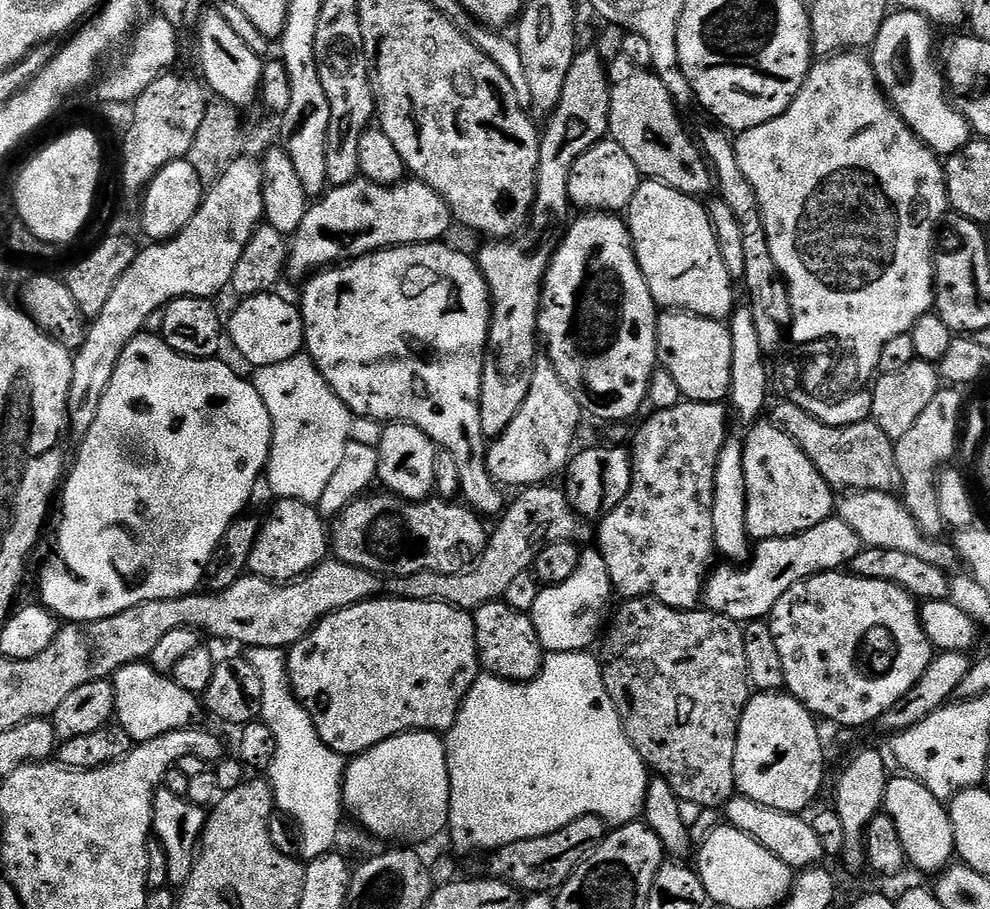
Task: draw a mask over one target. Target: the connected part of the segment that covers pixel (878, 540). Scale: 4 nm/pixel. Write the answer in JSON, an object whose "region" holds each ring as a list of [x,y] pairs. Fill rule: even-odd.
{"region":[[[849,491],[845,495],[848,497],[839,501],[838,515],[846,522],[846,526],[850,526],[850,530],[854,530],[854,534],[858,534],[861,545],[882,550],[898,550],[901,554],[914,554],[914,558],[922,558],[922,562],[930,562],[930,566],[951,569],[951,564],[955,565],[958,560],[955,547],[951,543],[943,544],[943,539],[927,536],[918,526],[918,522],[914,522],[903,499],[899,495],[892,495],[891,491]]]}

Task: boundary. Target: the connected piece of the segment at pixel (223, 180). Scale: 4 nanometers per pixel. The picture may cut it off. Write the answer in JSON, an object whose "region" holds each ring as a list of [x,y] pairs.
{"region":[[[241,156],[218,179],[211,181],[204,201],[198,206],[198,214],[190,218],[190,226],[170,240],[152,242],[147,245],[149,248],[141,247],[137,251],[126,274],[118,278],[118,286],[114,286],[106,306],[87,325],[84,342],[72,357],[68,399],[71,435],[82,438],[90,426],[94,426],[98,406],[102,406],[102,394],[106,394],[106,386],[110,386],[110,378],[114,378],[118,358],[122,358],[122,350],[126,350],[130,341],[144,332],[144,323],[150,314],[161,311],[171,300],[183,296],[212,298],[215,292],[231,285],[246,242],[264,220],[264,169],[259,159],[251,160],[250,156]]]}

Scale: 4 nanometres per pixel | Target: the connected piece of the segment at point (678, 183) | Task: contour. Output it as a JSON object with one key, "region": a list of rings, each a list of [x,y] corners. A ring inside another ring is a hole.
{"region":[[[617,55],[616,61],[610,64],[607,69],[608,83],[610,85],[610,110],[608,111],[608,136],[618,146],[624,147],[626,154],[630,154],[630,159],[634,161],[634,166],[638,166],[641,177],[657,180],[674,190],[678,190],[687,196],[704,198],[708,191],[713,191],[714,177],[708,161],[704,159],[704,153],[697,141],[688,137],[688,132],[684,129],[684,124],[680,121],[678,105],[673,100],[666,86],[655,72],[647,68],[634,66],[626,57]]]}

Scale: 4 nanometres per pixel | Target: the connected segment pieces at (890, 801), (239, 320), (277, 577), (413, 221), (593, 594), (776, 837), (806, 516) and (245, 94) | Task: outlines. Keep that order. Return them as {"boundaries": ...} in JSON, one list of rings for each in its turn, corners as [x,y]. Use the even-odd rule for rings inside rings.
{"boundaries":[[[[907,774],[893,775],[886,786],[886,798],[883,811],[898,829],[898,838],[902,838],[904,859],[920,872],[943,873],[953,863],[956,843],[954,830],[948,817],[945,801],[934,798],[922,782],[912,779]]],[[[276,292],[243,297],[229,322],[226,334],[237,352],[253,367],[259,370],[266,366],[289,363],[303,349],[304,320],[299,307],[277,295]]],[[[277,499],[276,505],[268,512],[268,517],[263,517],[260,525],[260,533],[254,542],[254,550],[250,550],[248,559],[248,572],[254,576],[261,576],[273,582],[287,582],[296,580],[304,576],[314,566],[318,566],[323,560],[330,556],[330,532],[326,527],[326,520],[319,516],[313,505],[302,502],[301,500],[282,500]]],[[[358,178],[354,182],[350,182],[346,186],[338,186],[337,188],[329,187],[324,195],[319,197],[315,202],[309,203],[306,210],[306,218],[302,218],[302,226],[298,226],[298,230],[290,238],[288,245],[288,263],[286,265],[287,279],[307,281],[308,277],[325,269],[339,265],[341,262],[349,260],[357,260],[359,256],[369,256],[371,252],[380,252],[384,248],[402,248],[405,244],[434,244],[445,239],[444,235],[454,228],[452,211],[448,208],[448,203],[439,196],[430,186],[426,186],[415,178],[405,178],[399,184],[379,184],[378,182],[370,182],[363,178]]],[[[588,551],[581,555],[578,570],[574,570],[574,574],[566,578],[566,582],[541,587],[538,602],[534,602],[530,615],[545,653],[582,652],[591,649],[591,644],[597,643],[605,627],[606,617],[609,615],[608,603],[614,597],[612,579],[599,551]]],[[[735,795],[722,809],[727,823],[737,828],[739,832],[745,832],[754,842],[766,846],[774,858],[778,858],[788,868],[793,870],[807,870],[815,868],[825,859],[822,845],[818,842],[812,829],[811,819],[794,812],[783,812],[774,810],[770,806],[762,806],[750,798],[742,795]],[[805,818],[805,820],[803,820]]],[[[756,422],[747,429],[744,436],[744,469],[746,470],[746,522],[748,535],[753,541],[797,536],[806,530],[814,530],[818,522],[826,522],[834,515],[838,500],[837,497],[832,497],[835,496],[833,488],[824,481],[822,474],[818,474],[814,462],[810,462],[808,455],[794,442],[794,438],[790,438],[777,424]]],[[[220,11],[207,12],[199,17],[200,29],[196,32],[196,52],[200,55],[199,75],[213,97],[225,100],[238,110],[244,110],[247,104],[256,104],[261,95],[264,68],[261,57],[256,56],[254,50],[250,50],[250,46],[238,38],[238,34],[234,34],[230,22],[222,18]]]]}

